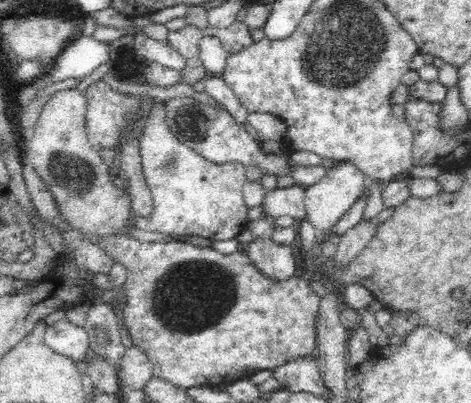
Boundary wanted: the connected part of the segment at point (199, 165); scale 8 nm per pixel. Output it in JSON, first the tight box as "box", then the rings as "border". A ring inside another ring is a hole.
{"box":[132,99,248,241],"border":[[[154,99],[150,114],[140,121],[142,124],[142,140],[140,141],[140,157],[142,173],[153,198],[154,210],[148,216],[133,215],[132,224],[144,231],[153,231],[166,235],[190,235],[209,239],[210,241],[227,241],[236,239],[248,229],[248,208],[244,204],[244,182],[246,167],[242,163],[212,163],[200,157],[194,150],[180,142],[170,132],[165,121],[165,103]]]}

